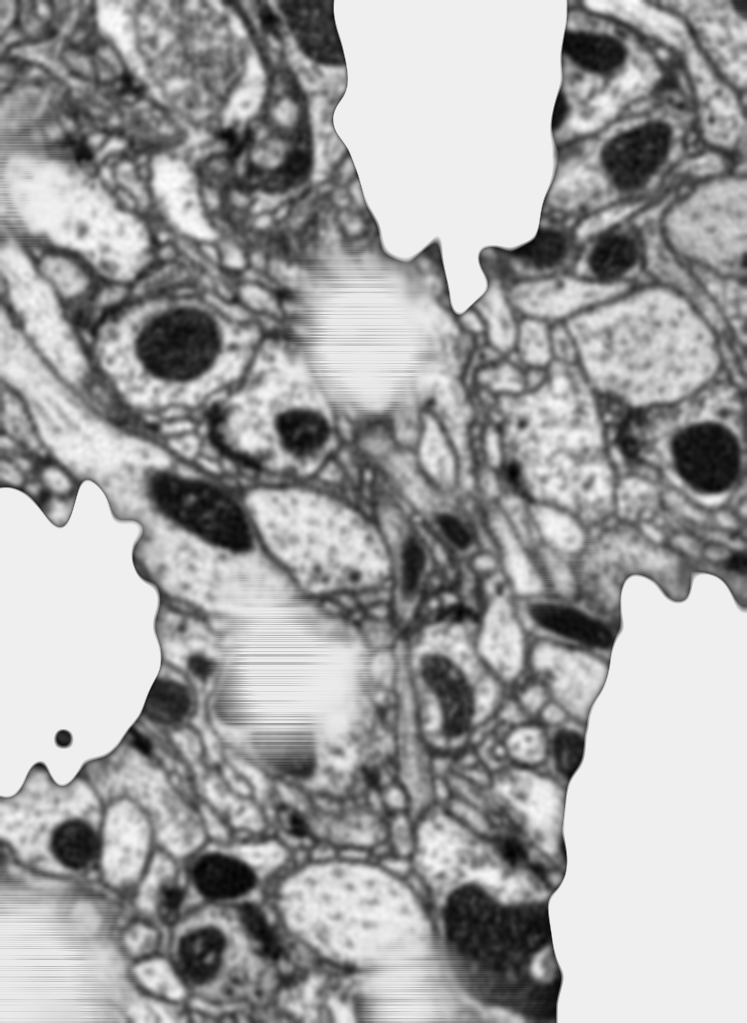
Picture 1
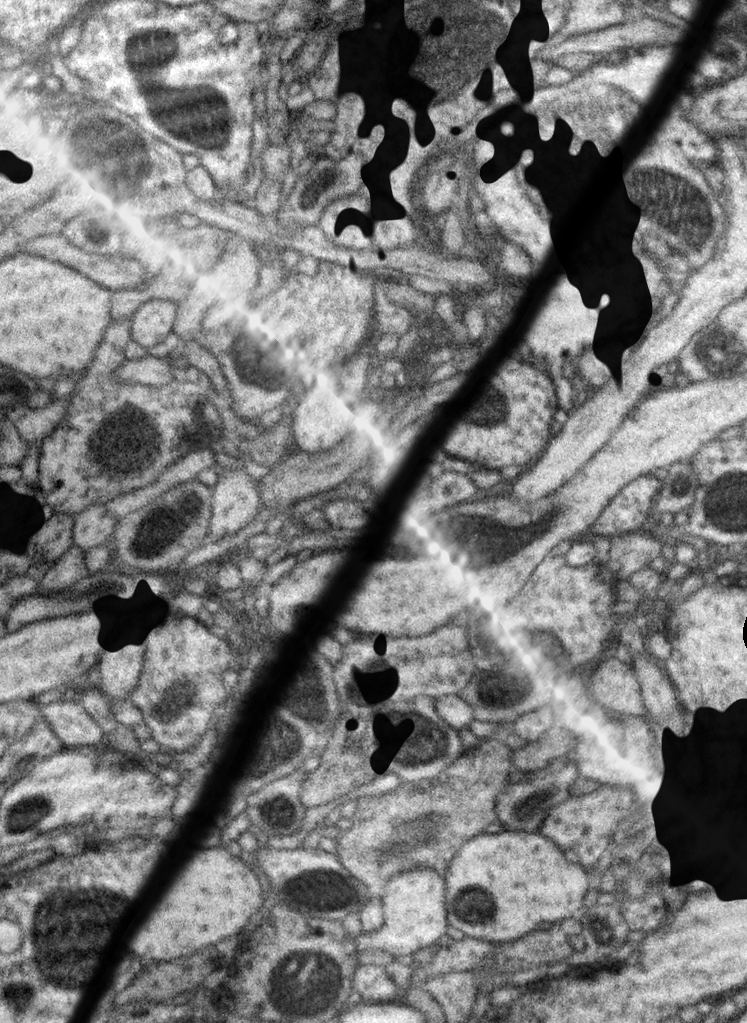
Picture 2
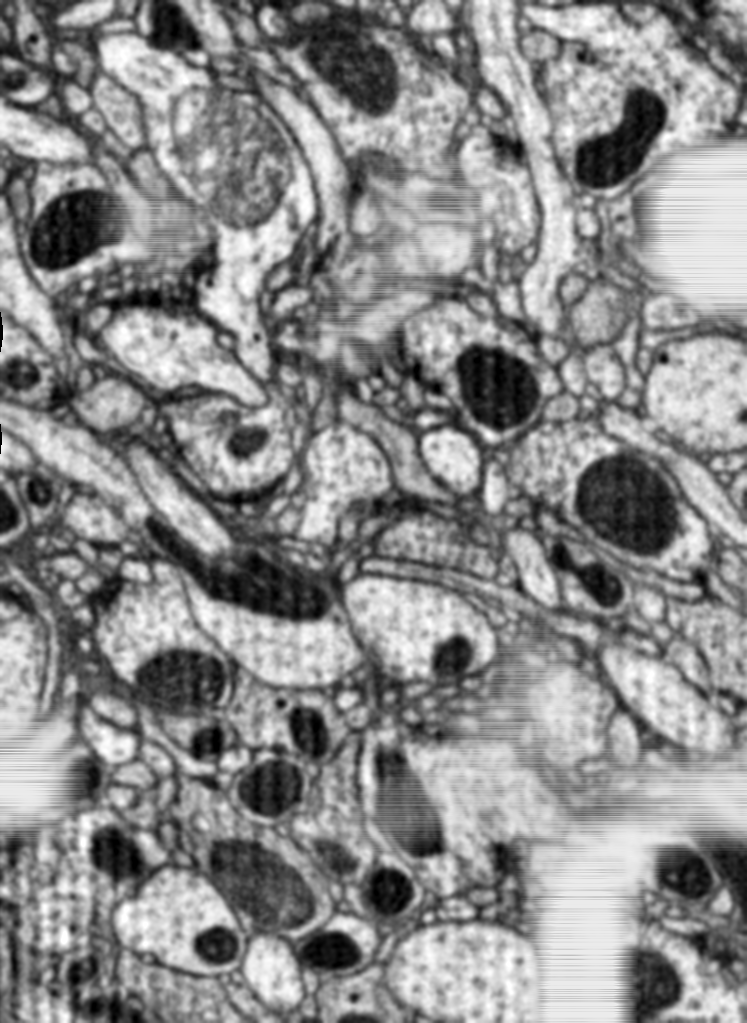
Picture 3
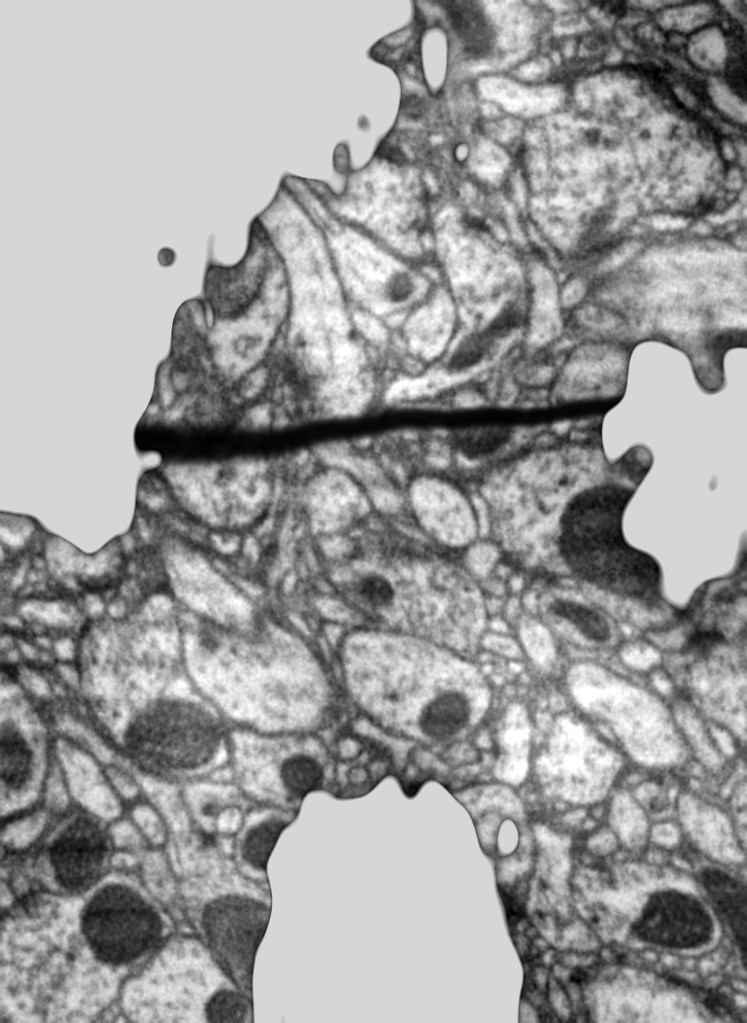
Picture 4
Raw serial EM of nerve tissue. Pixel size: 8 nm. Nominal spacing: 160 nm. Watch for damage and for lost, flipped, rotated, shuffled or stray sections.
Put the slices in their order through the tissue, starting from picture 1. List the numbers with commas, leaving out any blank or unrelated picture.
1, 2, 3, 4

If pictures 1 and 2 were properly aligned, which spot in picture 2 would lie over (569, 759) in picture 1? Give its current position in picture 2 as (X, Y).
(33, 733)

